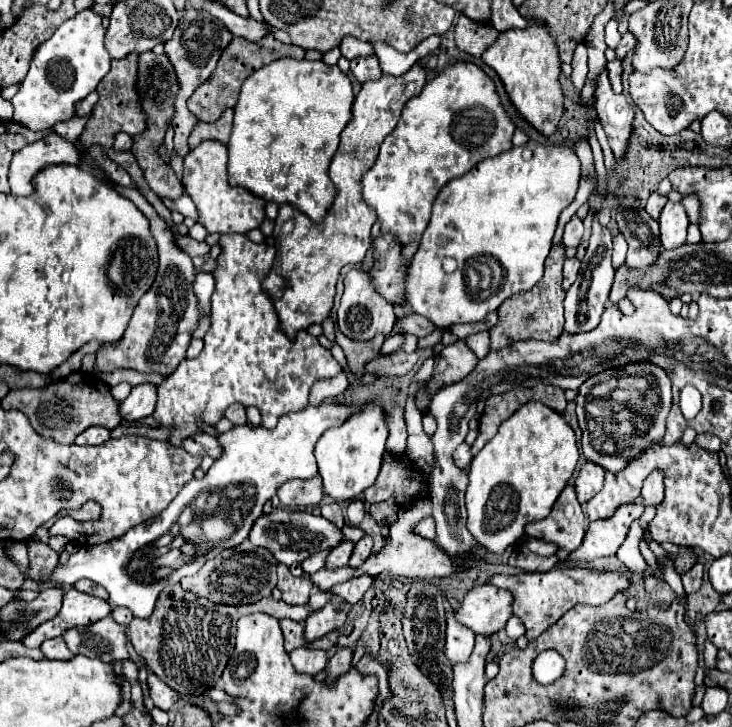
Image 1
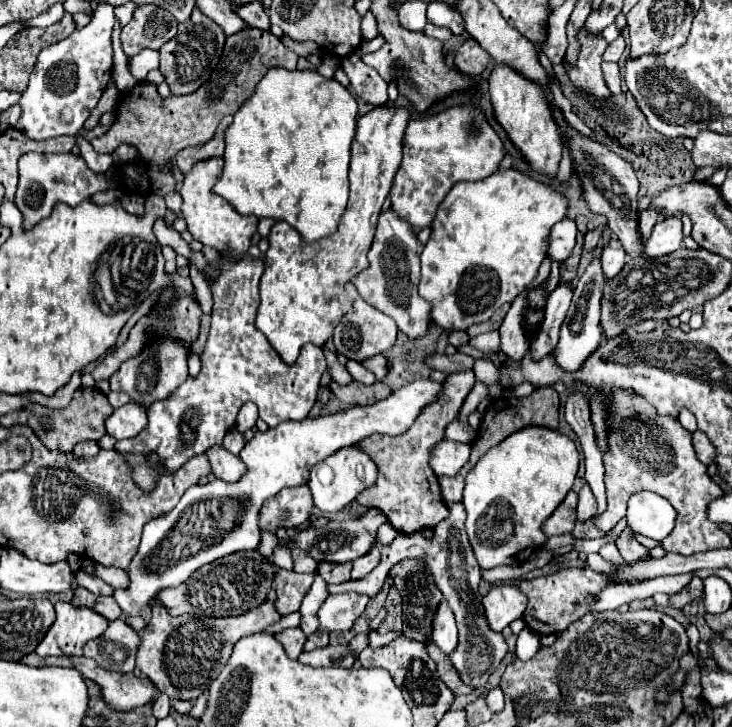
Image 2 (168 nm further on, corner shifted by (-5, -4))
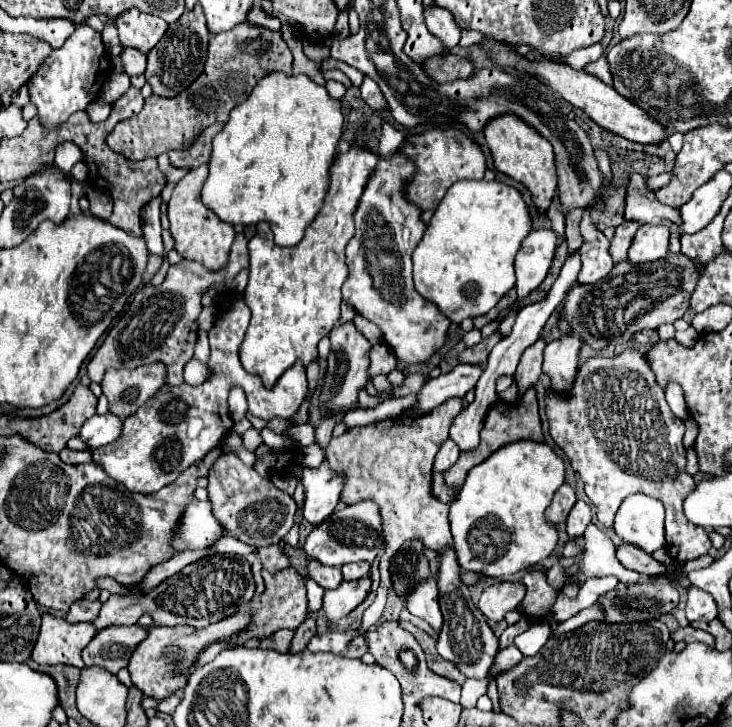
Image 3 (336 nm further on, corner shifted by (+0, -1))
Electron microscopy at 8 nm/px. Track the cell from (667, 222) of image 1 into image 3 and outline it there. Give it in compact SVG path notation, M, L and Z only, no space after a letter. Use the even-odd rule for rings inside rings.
M643 224L633 238L633 244L627 252L627 260L633 264L645 264L665 258L667 252L669 252L669 226Z

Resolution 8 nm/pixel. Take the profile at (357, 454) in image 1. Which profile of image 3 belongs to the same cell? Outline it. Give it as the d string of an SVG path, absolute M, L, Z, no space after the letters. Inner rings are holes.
M323 460L319 468L303 468L303 486L305 486L305 504L303 518L319 526L335 510L339 494L343 488L343 476L331 474L329 464Z

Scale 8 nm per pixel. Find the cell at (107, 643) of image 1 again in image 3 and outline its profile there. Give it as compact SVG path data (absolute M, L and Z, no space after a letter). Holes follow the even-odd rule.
M115 626L97 632L91 644L83 650L85 666L99 666L111 674L117 674L129 664L129 658L141 638L147 636L147 628L141 626Z

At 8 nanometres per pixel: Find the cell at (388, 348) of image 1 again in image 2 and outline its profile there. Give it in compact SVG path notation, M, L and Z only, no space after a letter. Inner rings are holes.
M350 361L350 363L346 365L346 369L348 369L348 373L350 373L356 381L360 381L360 383L364 383L364 385L372 385L372 383L376 381L374 373L368 371L368 369L364 369L358 361Z

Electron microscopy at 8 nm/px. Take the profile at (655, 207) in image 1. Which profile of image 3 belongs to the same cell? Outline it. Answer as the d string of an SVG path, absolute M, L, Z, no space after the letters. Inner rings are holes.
M623 222L621 226L617 226L617 232L609 246L609 254L613 256L615 264L627 260L627 250L629 250L629 244L631 244L637 228L639 228L637 222Z

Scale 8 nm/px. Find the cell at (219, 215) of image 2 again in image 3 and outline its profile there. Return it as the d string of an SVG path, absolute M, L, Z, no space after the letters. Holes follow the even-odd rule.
M207 164L193 168L173 190L171 200L167 202L167 216L169 216L169 232L175 240L175 250L179 254L183 254L183 258L187 260L195 260L201 262L203 266L207 266L209 270L219 270L227 264L229 258L229 248L233 244L235 238L235 230L231 224L221 222L217 216L213 216L213 212L209 212L201 198L199 192L203 188L203 182L207 180L209 168Z

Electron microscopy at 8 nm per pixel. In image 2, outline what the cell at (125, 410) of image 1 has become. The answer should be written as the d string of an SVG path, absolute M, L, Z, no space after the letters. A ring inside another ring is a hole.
M126 403L106 419L106 431L116 439L132 439L142 427L146 427L146 407L140 403Z

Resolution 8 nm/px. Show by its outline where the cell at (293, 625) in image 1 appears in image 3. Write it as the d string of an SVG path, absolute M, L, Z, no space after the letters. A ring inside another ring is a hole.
M279 630L279 632L275 632L273 636L261 640L259 648L271 648L271 650L277 650L277 652L285 654L285 652L289 650L291 640L293 640L293 632L291 632L291 630Z

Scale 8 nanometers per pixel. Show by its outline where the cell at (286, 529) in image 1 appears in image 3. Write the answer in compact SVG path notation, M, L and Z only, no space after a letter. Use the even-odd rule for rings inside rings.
M363 500L333 512L333 516L329 516L329 520L325 520L319 528L313 528L313 532L307 538L307 558L319 560L325 566L343 566L361 560L373 564L381 544L383 528L379 508L377 504L373 504L373 500Z

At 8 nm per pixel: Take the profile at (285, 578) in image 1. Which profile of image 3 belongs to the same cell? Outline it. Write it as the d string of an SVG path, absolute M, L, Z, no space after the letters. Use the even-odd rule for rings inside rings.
M285 568L279 570L275 574L263 570L263 580L265 580L265 592L259 596L259 600L253 604L251 610L251 624L247 628L243 628L241 632L237 632L237 638L221 638L217 642L229 642L231 646L243 646L247 640L257 638L269 638L273 632L289 628L289 630L297 630L299 624L307 618L307 594L305 594L305 580L297 574L295 568Z

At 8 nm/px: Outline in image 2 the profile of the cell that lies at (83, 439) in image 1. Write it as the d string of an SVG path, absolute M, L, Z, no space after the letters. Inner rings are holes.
M86 441L86 443L78 443L78 447L74 447L74 455L78 457L94 457L98 455L100 447L96 441Z

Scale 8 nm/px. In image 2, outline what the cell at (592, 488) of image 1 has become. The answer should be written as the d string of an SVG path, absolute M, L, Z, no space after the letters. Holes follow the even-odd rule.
M582 487L580 491L580 501L578 501L578 521L592 519L596 513L596 499L590 487Z

